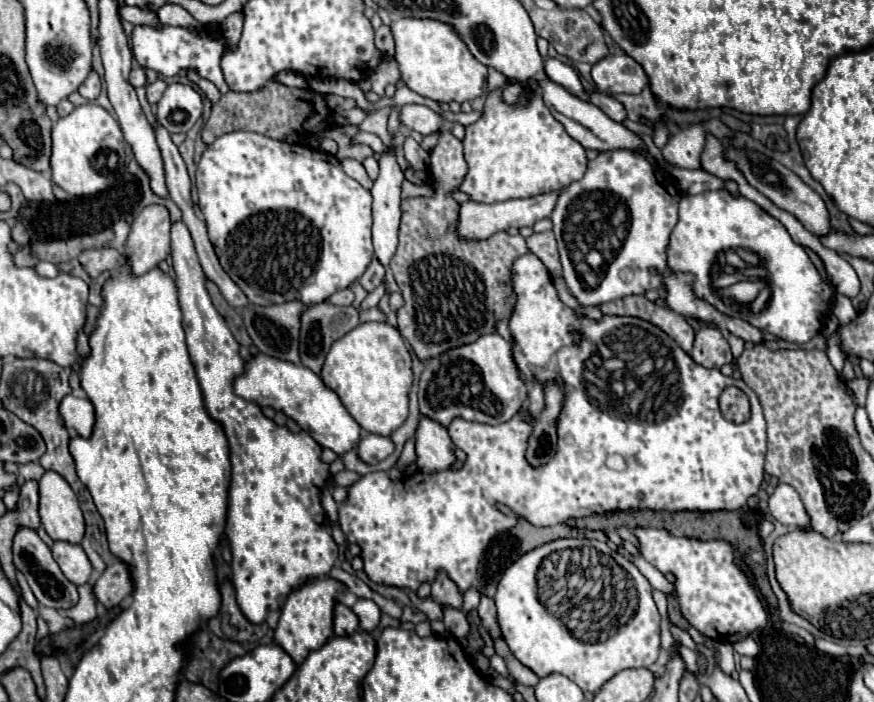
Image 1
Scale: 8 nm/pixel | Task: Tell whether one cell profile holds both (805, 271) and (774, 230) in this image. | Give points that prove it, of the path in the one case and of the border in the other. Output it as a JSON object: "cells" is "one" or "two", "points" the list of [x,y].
{"cells":"one","points":[[808,277],[799,278]]}

